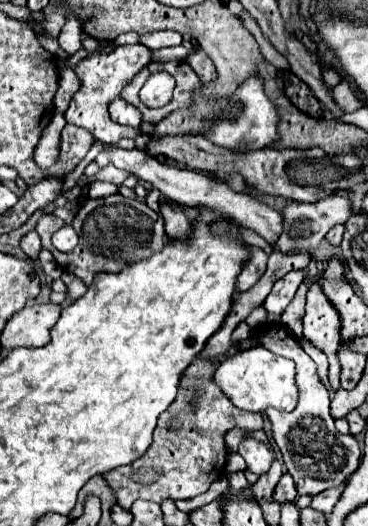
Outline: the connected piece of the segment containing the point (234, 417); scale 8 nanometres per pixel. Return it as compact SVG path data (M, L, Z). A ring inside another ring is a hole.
M195 359L181 375L179 393L171 403L171 409L167 409L163 417L159 417L157 429L153 433L153 443L147 449L147 453L139 461L103 475L103 479L117 497L117 505L121 505L123 509L131 509L133 501L137 499L161 503L167 497L191 499L195 495L205 493L209 485L217 477L221 477L221 471L225 467L227 449L223 445L223 433L227 433L227 429L233 427L243 429L263 427L261 413L235 409L235 405L227 401L227 395L223 395L221 389L211 381L211 373L215 371L215 367L217 365L211 365L209 361ZM195 391L203 391L203 397L201 403L197 403L199 409L193 413L189 405L191 397L195 397Z

